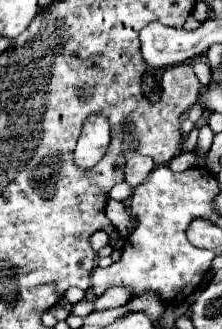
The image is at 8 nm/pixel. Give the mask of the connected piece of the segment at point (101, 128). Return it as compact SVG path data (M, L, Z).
M91 116L85 122L83 132L79 136L75 148L75 164L82 169L93 167L107 152L109 142L111 142L109 122L105 122L103 116Z

